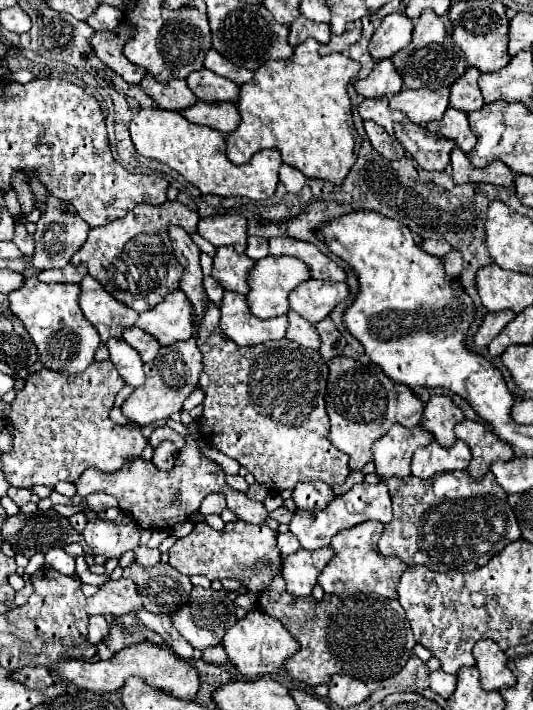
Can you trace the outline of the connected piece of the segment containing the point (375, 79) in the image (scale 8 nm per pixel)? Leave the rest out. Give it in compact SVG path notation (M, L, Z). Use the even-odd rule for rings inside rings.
M390 59L376 61L372 73L366 79L354 81L356 93L364 97L392 97L402 89L402 77Z

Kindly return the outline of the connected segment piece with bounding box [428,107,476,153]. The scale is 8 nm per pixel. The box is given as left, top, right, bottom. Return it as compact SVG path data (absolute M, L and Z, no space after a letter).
M448 107L440 121L428 123L428 129L432 133L438 133L438 135L452 139L464 153L470 153L472 147L476 145L476 135L470 131L468 117L466 117L464 111Z

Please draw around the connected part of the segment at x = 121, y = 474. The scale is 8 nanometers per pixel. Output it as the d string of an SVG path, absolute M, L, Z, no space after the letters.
M196 435L186 437L186 445L180 449L176 463L170 471L158 471L152 463L144 459L134 459L132 463L126 463L120 471L114 471L114 473L86 469L80 475L76 489L80 497L86 497L98 491L114 495L118 499L120 509L126 511L142 529L170 529L176 523L186 521L194 511L200 509L202 499L210 493L226 495L228 509L234 511L242 521L264 523L268 517L264 503L248 499L242 491L236 491L226 483L224 471L212 459L200 453Z

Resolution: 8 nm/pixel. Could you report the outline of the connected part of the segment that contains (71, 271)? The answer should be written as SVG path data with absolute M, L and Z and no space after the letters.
M68 263L64 269L46 269L46 271L40 271L36 277L42 283L80 283L84 275L86 275L84 265L76 267L76 265Z

